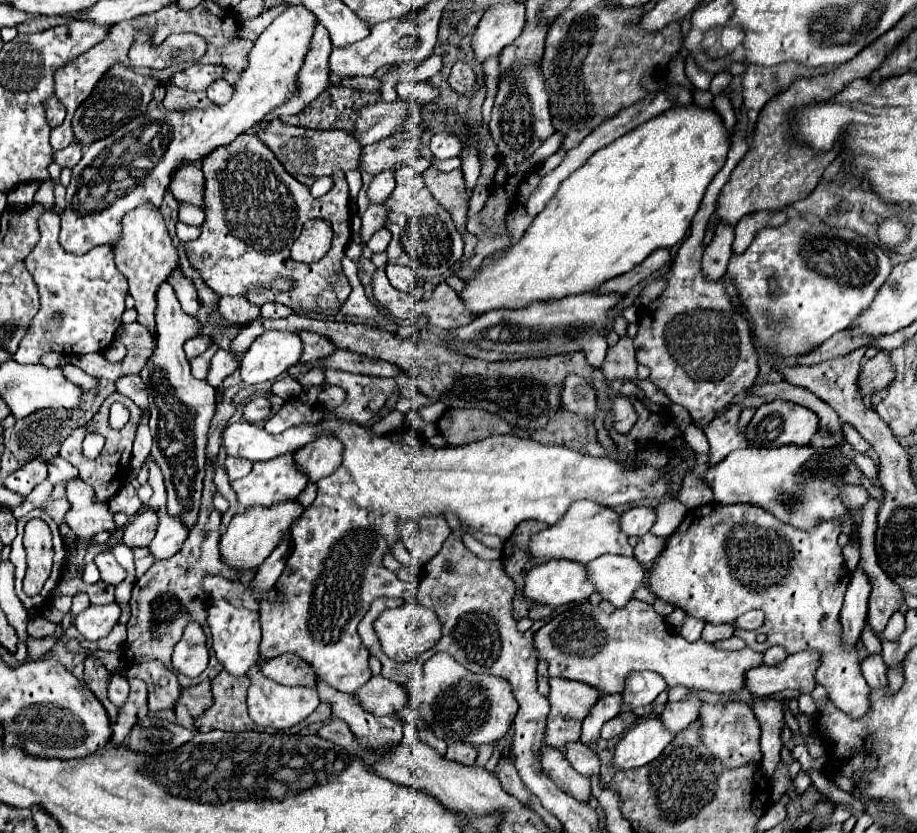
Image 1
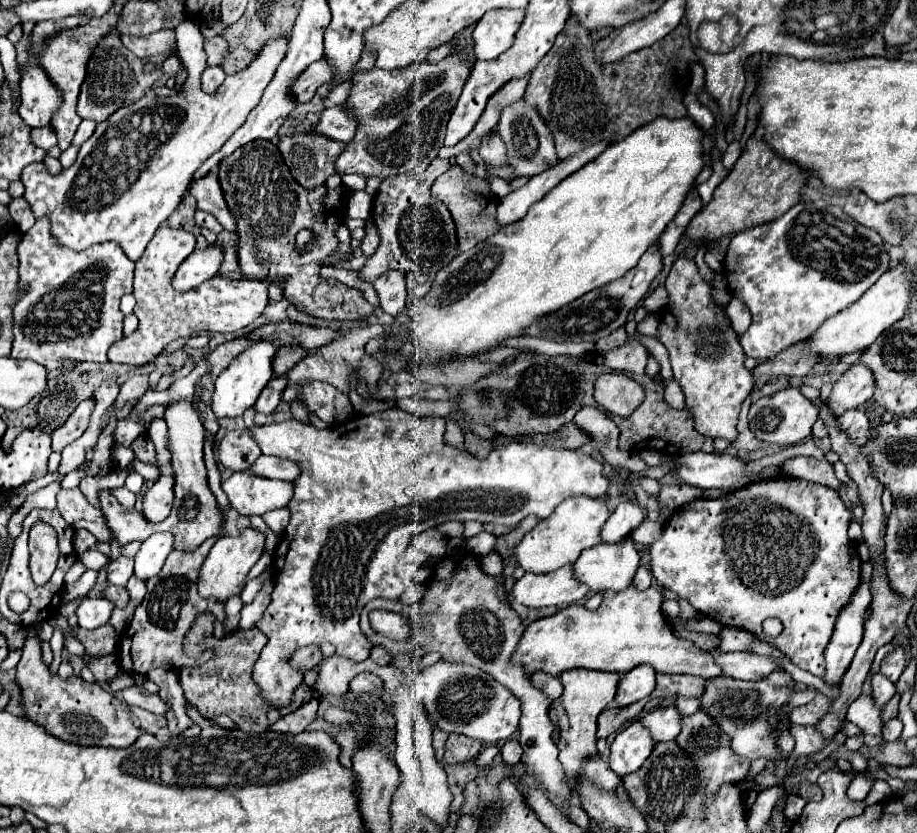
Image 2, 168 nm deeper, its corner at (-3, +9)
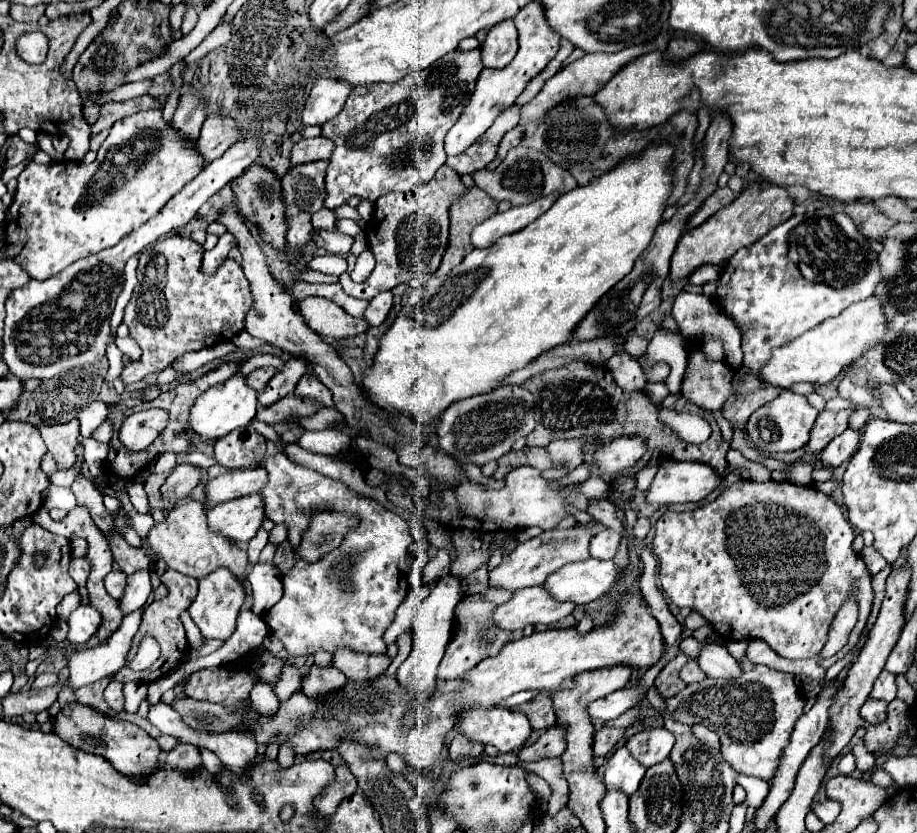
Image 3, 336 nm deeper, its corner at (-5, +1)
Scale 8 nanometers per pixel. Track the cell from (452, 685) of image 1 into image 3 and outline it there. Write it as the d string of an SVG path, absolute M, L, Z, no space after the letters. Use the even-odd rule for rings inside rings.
M506 707L464 709L458 717L456 729L482 745L494 745L500 753L518 751L530 737L532 727L524 713Z

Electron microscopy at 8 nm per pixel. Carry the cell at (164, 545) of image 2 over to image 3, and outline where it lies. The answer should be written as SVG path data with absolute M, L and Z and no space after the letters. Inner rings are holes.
M138 569L138 571L130 573L126 593L120 599L122 613L128 615L128 613L140 609L148 601L150 591L152 591L152 583L150 583L150 573L146 569Z

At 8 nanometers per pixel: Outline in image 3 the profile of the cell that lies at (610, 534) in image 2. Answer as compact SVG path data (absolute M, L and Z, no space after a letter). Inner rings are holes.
M602 529L594 535L592 545L590 545L590 557L596 559L614 559L616 549L620 547L622 535L612 531L612 529Z

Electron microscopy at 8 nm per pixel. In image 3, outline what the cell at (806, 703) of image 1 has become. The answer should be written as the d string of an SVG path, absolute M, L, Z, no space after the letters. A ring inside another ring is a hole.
M740 661L744 675L738 679L704 679L690 683L684 691L666 699L668 713L676 721L686 725L700 723L720 737L720 751L724 759L744 775L760 779L772 779L780 757L790 743L790 735L798 717L804 713L806 699L798 693L792 677L778 677L776 671L766 665L754 665L752 661Z

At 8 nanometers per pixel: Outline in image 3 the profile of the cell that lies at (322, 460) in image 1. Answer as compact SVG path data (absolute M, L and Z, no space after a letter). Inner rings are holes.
M264 467L228 471L216 479L210 479L206 485L206 505L216 505L220 501L238 499L244 495L260 493L268 483L268 471Z

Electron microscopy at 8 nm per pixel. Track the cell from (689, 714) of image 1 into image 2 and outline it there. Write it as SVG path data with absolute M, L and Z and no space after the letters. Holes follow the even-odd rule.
M658 707L642 717L642 725L646 725L646 729L650 731L654 743L672 741L680 733L680 711L676 707Z

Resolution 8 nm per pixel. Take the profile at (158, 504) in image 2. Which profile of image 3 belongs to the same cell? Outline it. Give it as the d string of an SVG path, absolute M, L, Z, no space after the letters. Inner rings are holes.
M176 465L168 475L166 483L160 487L160 495L166 507L176 505L176 501L184 501L190 491L200 483L202 473L192 465Z

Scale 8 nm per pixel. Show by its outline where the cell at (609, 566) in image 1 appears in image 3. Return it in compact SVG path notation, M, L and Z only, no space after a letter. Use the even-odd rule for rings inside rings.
M586 559L582 563L564 565L548 577L544 583L552 597L560 597L560 601L572 601L576 605L586 605L594 599L606 595L620 579L620 571L614 561L602 559Z

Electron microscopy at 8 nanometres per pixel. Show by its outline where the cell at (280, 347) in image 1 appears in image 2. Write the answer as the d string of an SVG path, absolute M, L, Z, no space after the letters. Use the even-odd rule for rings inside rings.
M256 341L252 343L244 353L240 353L214 381L214 393L212 393L212 411L216 419L224 417L238 417L246 409L250 409L260 391L266 387L266 383L272 379L272 355L278 351L278 347L270 341Z

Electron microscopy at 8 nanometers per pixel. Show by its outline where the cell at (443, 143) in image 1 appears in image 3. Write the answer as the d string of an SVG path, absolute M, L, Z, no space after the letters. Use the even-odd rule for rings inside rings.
M532 1L528 7L524 7L514 17L514 23L516 23L518 33L520 33L520 49L518 49L516 57L512 59L512 63L508 67L504 67L504 69L484 69L480 73L480 77L476 81L474 95L470 97L470 101L464 107L464 111L462 111L460 119L456 121L456 125L446 135L446 153L448 155L460 155L474 141L478 141L486 133L486 129L494 123L496 115L516 101L516 97L524 91L528 81L534 79L554 59L554 55L560 49L562 37L548 25L546 15L544 15L544 5L540 5L540 1Z

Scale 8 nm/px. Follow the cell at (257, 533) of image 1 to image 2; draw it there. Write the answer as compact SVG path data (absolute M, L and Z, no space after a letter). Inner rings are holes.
M252 527L242 531L238 537L224 535L222 539L218 539L214 543L214 547L210 549L210 553L208 553L208 557L206 557L206 561L202 563L202 569L200 569L200 577L198 577L200 597L214 599L218 603L226 603L230 597L238 595L246 585L246 575L248 575L250 567L262 555L264 541L266 541L266 537L260 531L252 529Z

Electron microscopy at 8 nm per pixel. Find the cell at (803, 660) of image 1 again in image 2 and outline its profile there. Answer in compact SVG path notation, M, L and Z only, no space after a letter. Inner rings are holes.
M718 647L712 649L714 661L718 661L718 667L724 675L744 681L758 681L766 675L770 675L774 669L780 669L780 663L772 657L754 655L754 653L722 653Z

